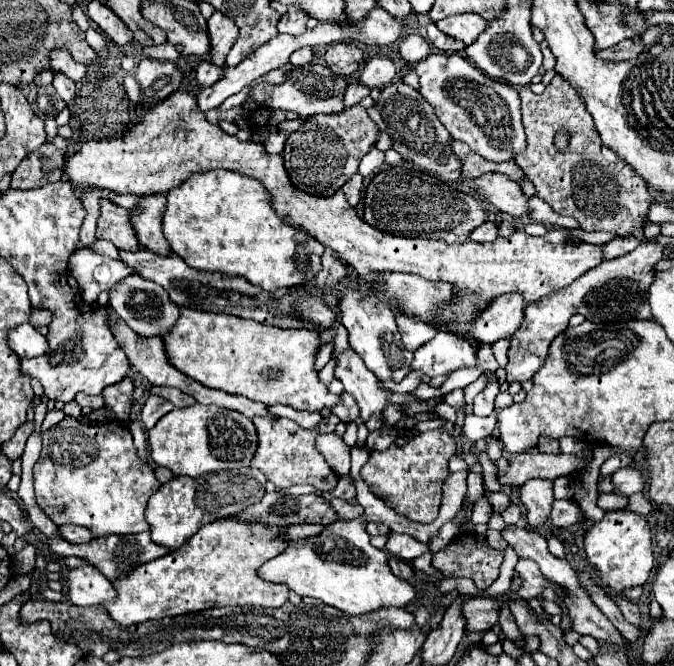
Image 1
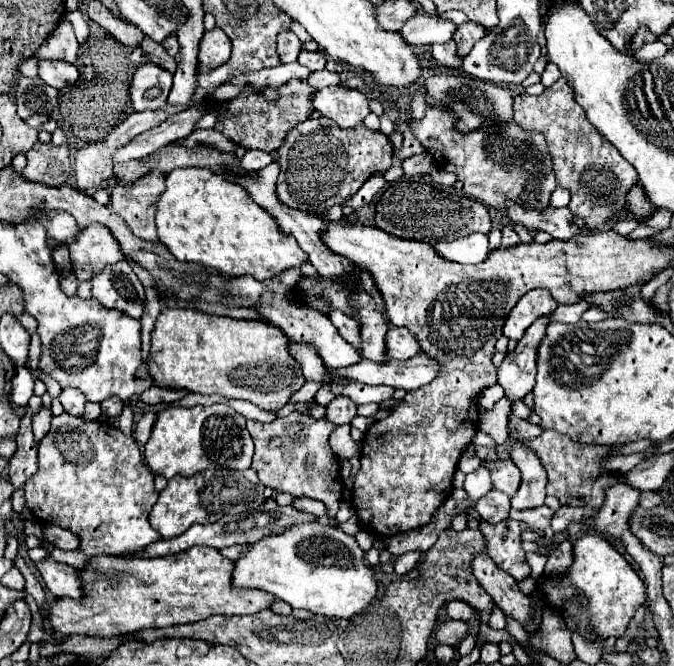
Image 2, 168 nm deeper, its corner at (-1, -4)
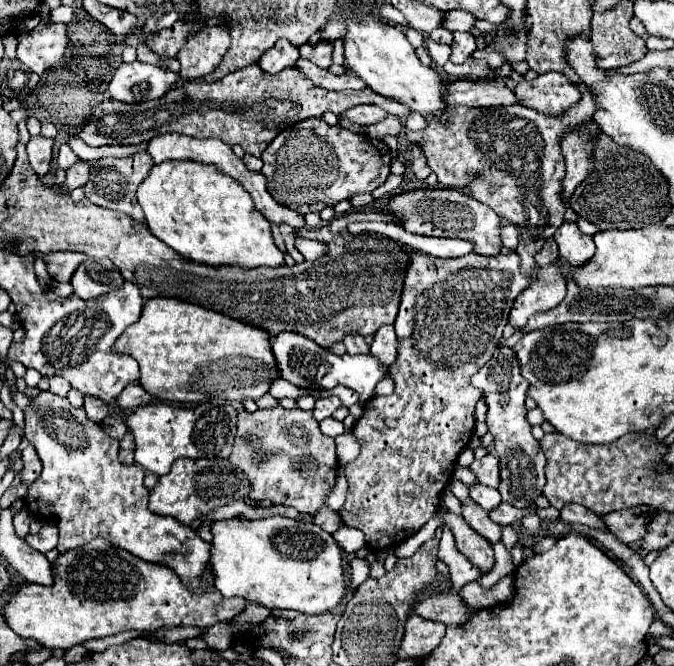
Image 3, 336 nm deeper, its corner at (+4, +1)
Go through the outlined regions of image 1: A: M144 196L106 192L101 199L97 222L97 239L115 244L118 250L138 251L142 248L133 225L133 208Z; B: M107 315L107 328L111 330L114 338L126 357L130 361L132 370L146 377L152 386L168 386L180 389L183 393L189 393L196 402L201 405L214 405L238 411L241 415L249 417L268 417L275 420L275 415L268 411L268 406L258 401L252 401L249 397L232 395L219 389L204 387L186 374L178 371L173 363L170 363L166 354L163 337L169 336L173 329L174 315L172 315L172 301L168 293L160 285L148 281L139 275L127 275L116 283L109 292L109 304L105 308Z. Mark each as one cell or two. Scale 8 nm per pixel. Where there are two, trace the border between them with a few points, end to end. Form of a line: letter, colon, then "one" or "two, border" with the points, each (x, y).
A: two, border (105, 196), (121, 206), (132, 209)
B: two, border (108, 306), (137, 336), (141, 336), (144, 339), (152, 336), (162, 337)

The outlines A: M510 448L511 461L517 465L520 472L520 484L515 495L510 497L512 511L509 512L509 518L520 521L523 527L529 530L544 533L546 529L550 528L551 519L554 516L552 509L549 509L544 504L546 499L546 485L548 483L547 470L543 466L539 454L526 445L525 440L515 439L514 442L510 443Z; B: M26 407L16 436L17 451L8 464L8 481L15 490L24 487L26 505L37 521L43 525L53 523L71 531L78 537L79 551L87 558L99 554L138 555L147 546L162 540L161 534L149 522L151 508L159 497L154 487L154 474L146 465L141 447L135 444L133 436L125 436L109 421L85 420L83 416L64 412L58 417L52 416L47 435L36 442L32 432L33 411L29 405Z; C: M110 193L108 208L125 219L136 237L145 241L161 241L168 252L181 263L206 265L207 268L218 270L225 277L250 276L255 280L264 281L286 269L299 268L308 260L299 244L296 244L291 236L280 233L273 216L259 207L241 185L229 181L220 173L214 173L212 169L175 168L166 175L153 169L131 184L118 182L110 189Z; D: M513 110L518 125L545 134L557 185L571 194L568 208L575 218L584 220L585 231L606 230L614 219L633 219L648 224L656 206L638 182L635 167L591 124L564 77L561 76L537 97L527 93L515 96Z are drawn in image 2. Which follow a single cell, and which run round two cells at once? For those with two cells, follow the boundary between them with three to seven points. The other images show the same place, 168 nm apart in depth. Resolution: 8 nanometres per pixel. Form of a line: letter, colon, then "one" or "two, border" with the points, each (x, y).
A: two, border (544, 504), (534, 508), (512, 509)
B: two, border (38, 442), (38, 468), (24, 483), (24, 486)
C: two, border (165, 175), (163, 189), (154, 202), (153, 216), (158, 240)
D: two, border (638, 182), (626, 193), (623, 207), (614, 216), (615, 218)

